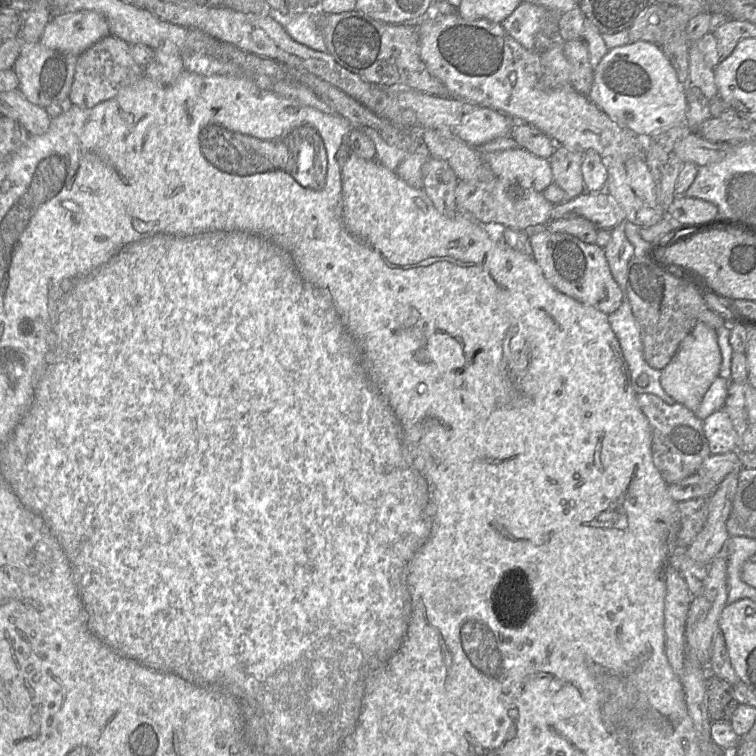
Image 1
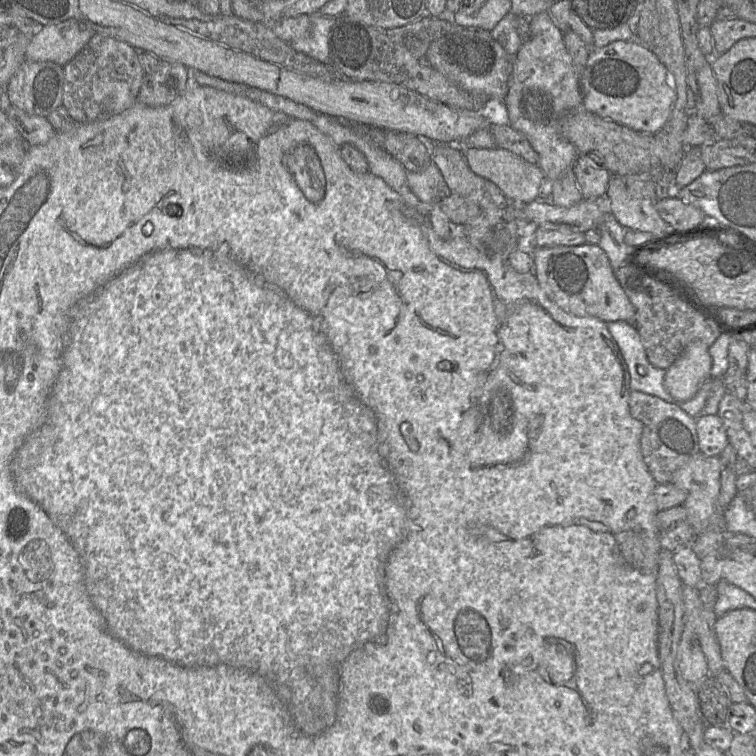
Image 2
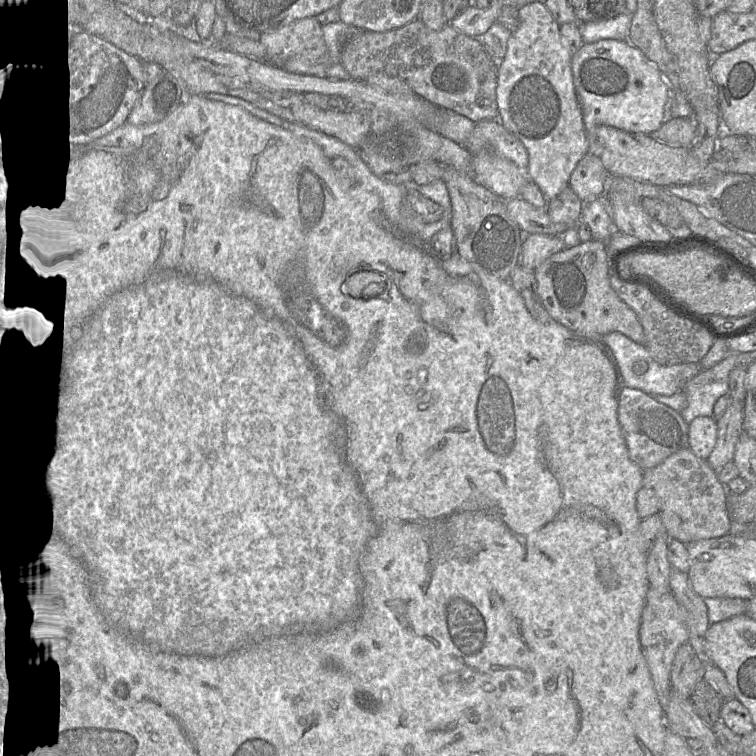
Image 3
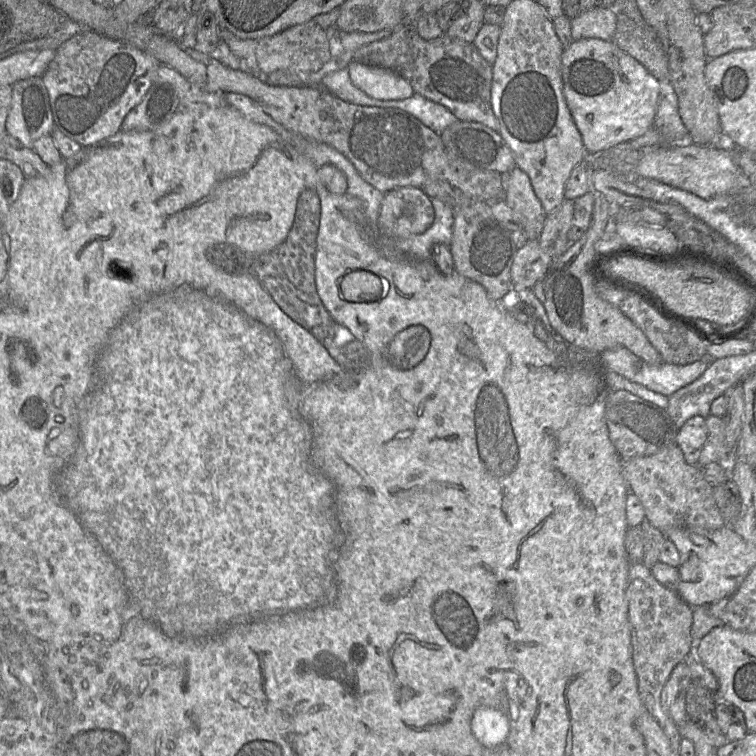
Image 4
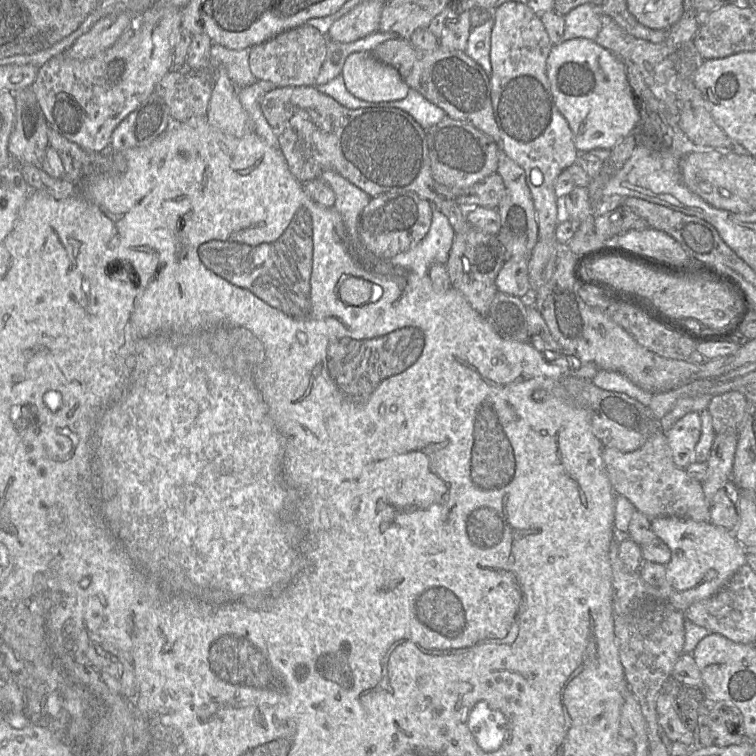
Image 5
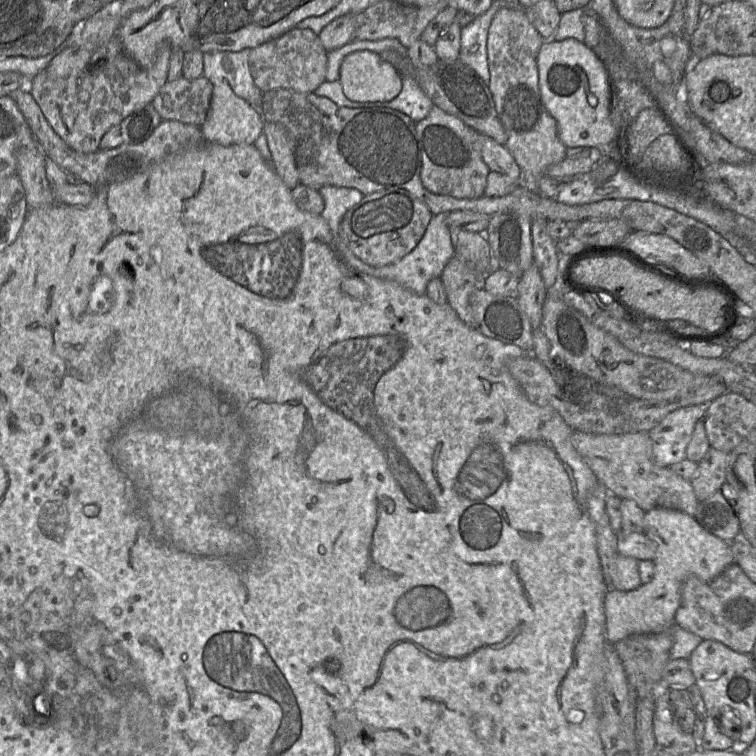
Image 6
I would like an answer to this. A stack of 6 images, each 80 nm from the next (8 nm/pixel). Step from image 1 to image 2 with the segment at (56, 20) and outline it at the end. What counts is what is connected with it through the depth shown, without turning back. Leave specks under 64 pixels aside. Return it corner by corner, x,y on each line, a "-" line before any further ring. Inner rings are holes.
75,19
39,26
26,47
26,60
64,66
86,46
94,33

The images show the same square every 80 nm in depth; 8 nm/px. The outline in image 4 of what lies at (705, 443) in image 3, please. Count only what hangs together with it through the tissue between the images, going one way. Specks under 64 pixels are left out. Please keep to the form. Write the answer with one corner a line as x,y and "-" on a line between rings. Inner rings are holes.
693,416
678,429
675,443
683,452
685,461
698,465
699,457
708,437
705,418

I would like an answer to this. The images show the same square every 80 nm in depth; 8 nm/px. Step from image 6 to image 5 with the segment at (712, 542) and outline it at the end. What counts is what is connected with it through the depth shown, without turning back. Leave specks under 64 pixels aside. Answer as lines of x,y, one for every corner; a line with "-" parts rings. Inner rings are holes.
659,517
651,520
651,527
656,537
662,540
671,550
671,560
666,564
664,581
654,586
660,591
660,600
670,603
675,609
685,611
692,604
708,599
716,594
746,564
746,551
736,540
733,532
711,523
696,522
679,517

